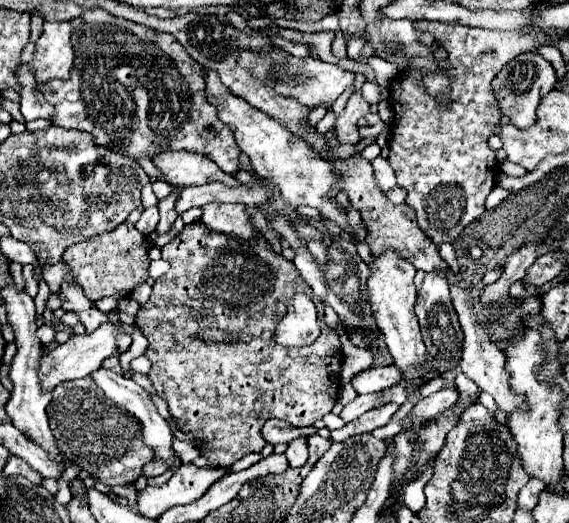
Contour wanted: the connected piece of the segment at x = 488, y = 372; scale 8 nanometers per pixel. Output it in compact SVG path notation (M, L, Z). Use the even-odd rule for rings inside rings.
M447 270L447 278L451 278L451 298L453 298L453 306L455 306L455 312L459 314L459 322L461 322L461 328L463 328L463 334L465 334L465 340L463 340L463 354L461 354L461 370L479 386L481 392L489 392L493 396L493 400L497 402L497 408L505 414L513 414L517 412L521 406L525 406L525 396L523 394L515 394L511 390L511 384L509 384L509 372L505 370L505 354L501 352L501 346L495 344L493 338L489 338L487 334L487 328L477 320L473 308L469 306L469 298L467 298L467 292L461 290L457 286L457 280L455 280L455 274L451 274Z

